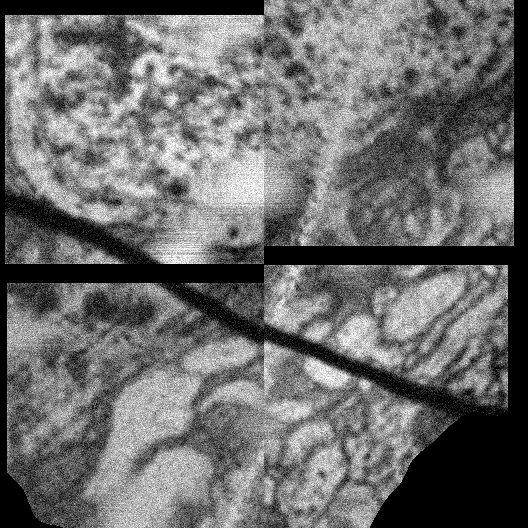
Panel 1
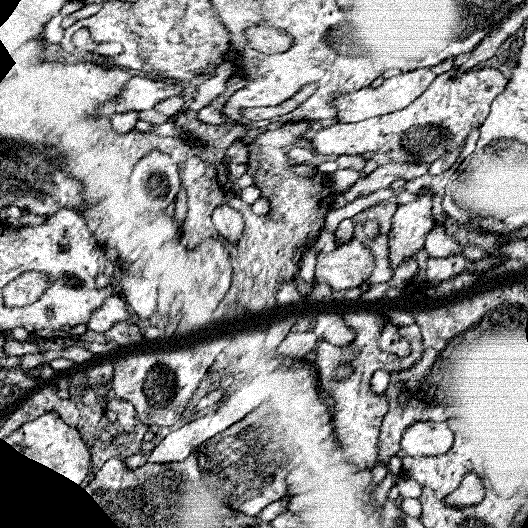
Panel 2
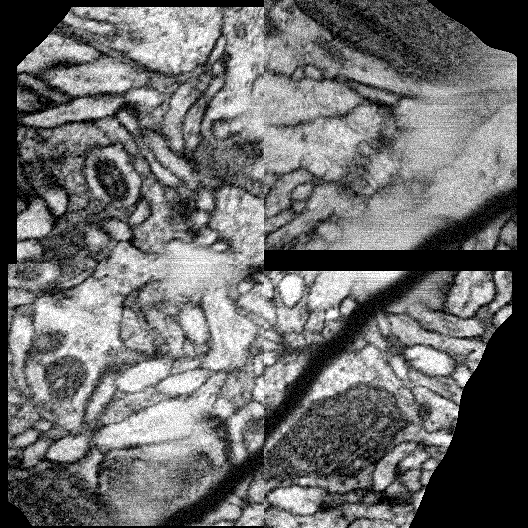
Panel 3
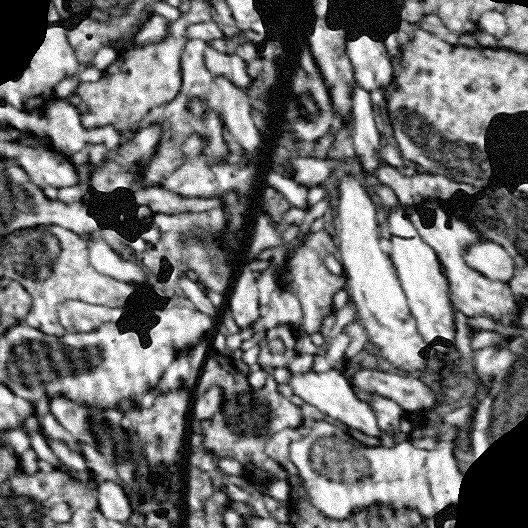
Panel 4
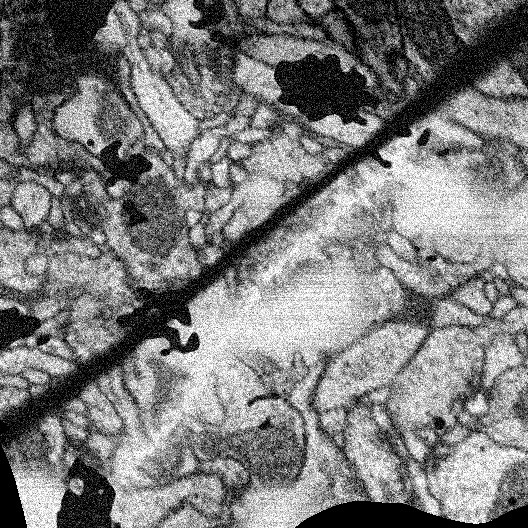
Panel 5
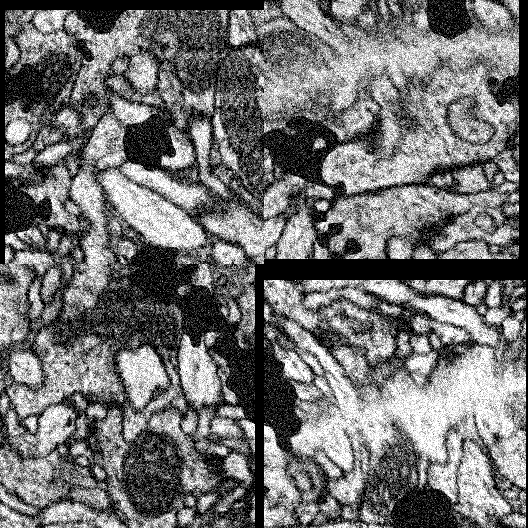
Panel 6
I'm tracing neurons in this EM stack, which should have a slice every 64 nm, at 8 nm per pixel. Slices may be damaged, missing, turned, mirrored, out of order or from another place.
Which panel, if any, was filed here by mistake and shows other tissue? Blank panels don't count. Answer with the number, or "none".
1

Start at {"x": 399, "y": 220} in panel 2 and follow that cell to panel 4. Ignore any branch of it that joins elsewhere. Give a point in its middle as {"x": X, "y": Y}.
{"x": 329, "y": 392}

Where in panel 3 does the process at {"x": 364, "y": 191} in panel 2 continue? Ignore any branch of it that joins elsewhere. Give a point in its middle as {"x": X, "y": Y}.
{"x": 324, "y": 201}

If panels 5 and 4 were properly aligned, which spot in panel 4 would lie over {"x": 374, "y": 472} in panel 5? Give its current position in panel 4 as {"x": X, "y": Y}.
{"x": 18, "y": 163}

